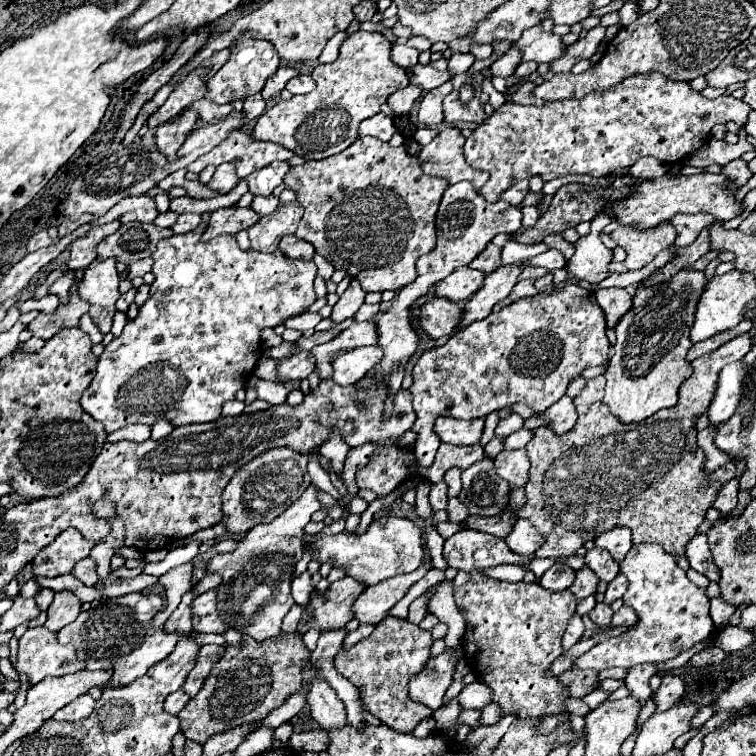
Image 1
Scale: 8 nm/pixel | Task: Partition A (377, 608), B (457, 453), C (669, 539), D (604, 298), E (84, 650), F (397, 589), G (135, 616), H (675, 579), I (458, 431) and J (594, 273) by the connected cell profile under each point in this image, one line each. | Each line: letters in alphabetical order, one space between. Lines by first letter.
A F
B
C
D
E G
H
I
J

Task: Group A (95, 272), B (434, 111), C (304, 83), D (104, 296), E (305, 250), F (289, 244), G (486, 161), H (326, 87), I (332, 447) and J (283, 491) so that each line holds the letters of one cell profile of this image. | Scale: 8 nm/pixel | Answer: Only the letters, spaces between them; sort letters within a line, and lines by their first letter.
A D
B
C
E F
G
H
I
J

